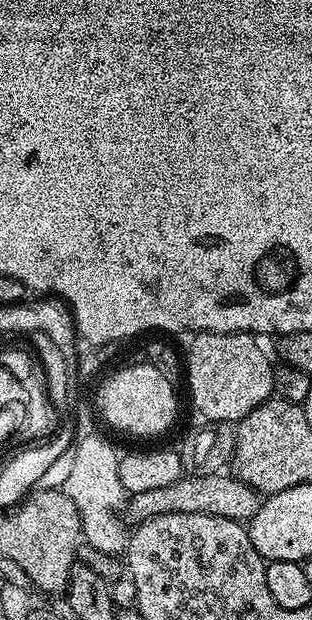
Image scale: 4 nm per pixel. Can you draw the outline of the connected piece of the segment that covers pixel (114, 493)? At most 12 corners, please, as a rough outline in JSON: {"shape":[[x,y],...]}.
{"shape":[[107,439],[72,447],[60,490],[80,513],[114,519],[128,502],[119,452]]}

